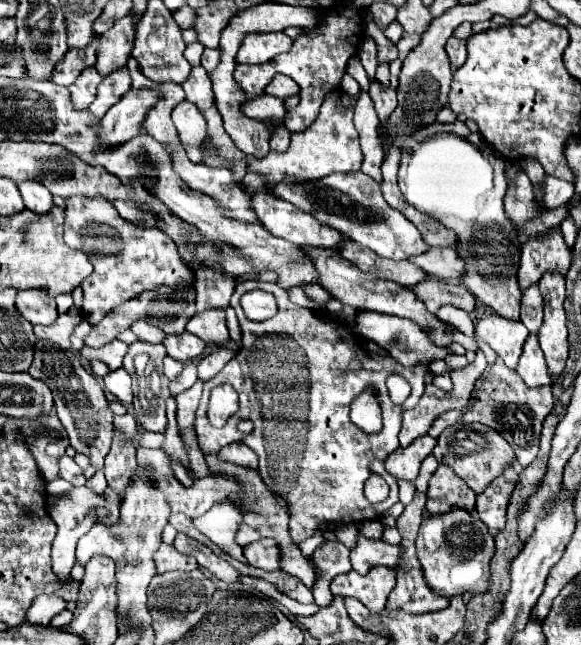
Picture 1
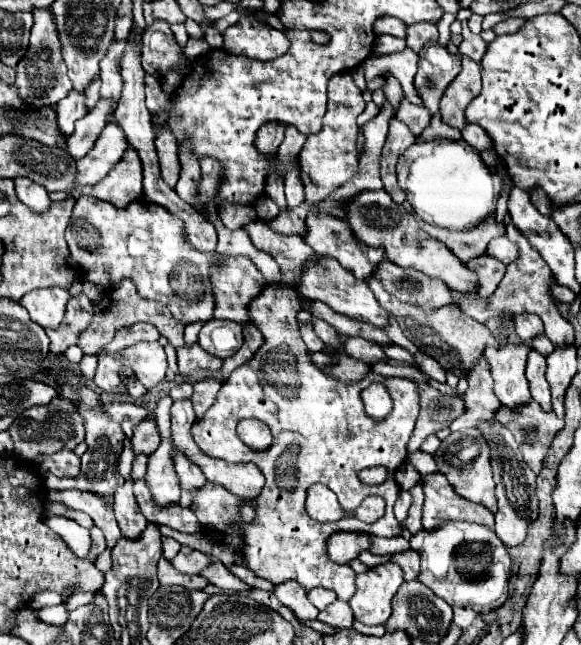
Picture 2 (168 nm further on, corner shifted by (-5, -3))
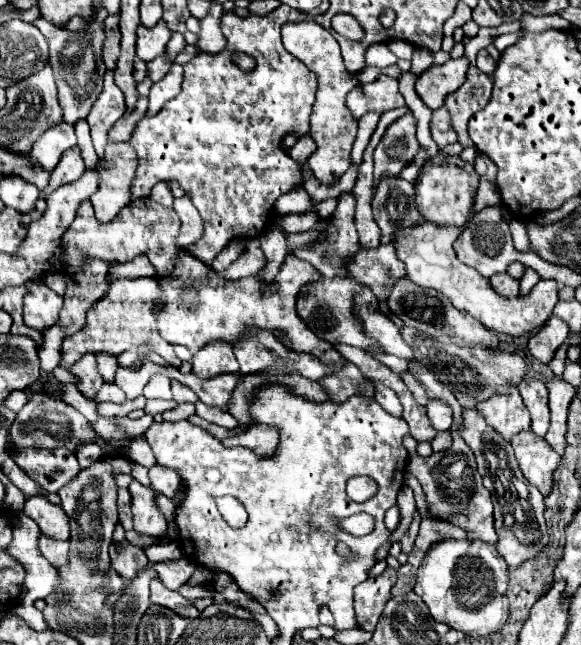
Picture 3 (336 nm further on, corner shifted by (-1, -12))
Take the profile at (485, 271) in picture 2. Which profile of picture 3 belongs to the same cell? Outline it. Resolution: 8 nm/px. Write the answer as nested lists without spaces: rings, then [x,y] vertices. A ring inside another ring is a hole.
[[[496,274],[490,278],[490,282],[496,288],[496,292],[500,292],[500,296],[514,298],[520,294],[520,282],[516,278],[512,278],[510,274]]]

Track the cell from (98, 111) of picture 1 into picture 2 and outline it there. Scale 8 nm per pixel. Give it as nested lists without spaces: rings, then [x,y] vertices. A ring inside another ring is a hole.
[[[100,99],[96,103],[96,107],[92,111],[88,111],[88,115],[76,123],[76,131],[68,137],[68,153],[74,159],[84,157],[92,149],[94,141],[100,137],[104,125],[108,121],[108,115],[112,111],[114,111],[112,99]]]

